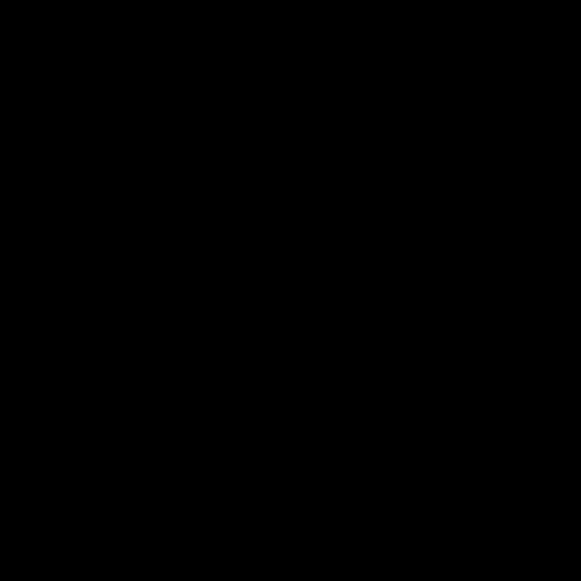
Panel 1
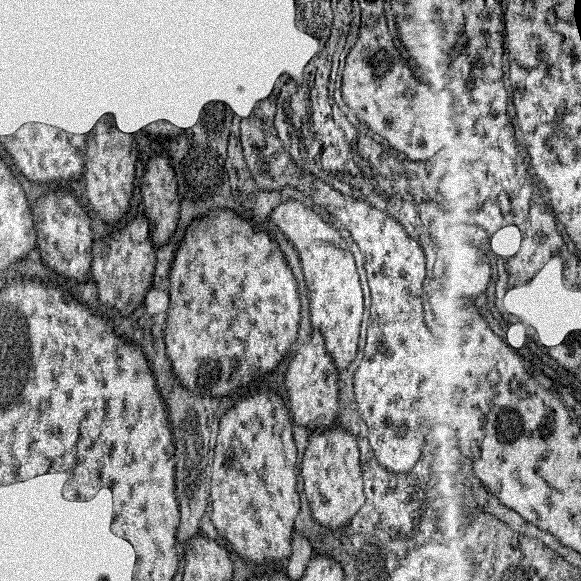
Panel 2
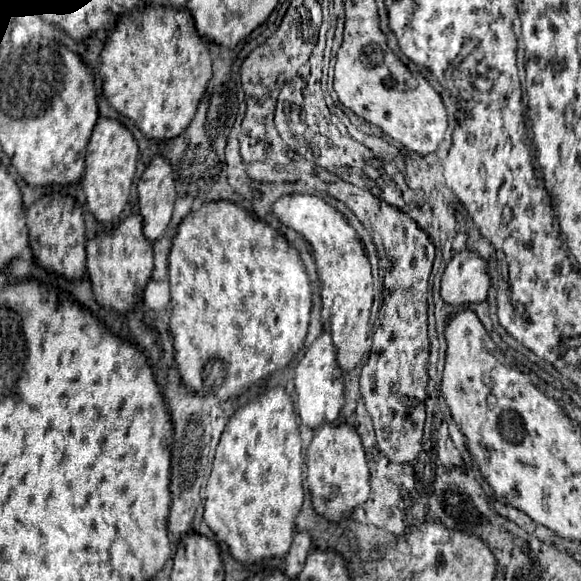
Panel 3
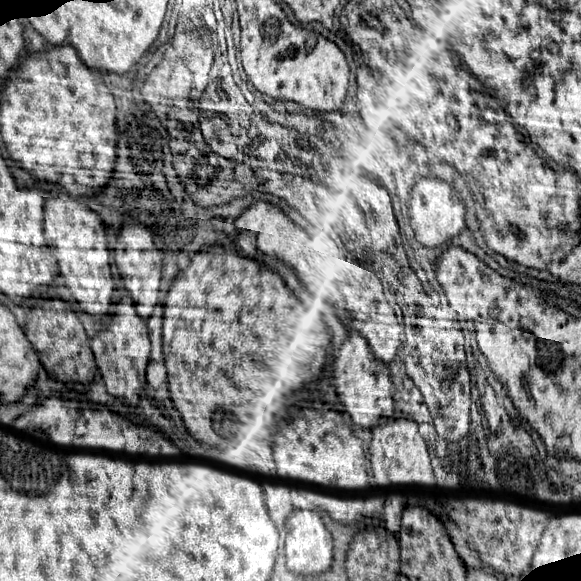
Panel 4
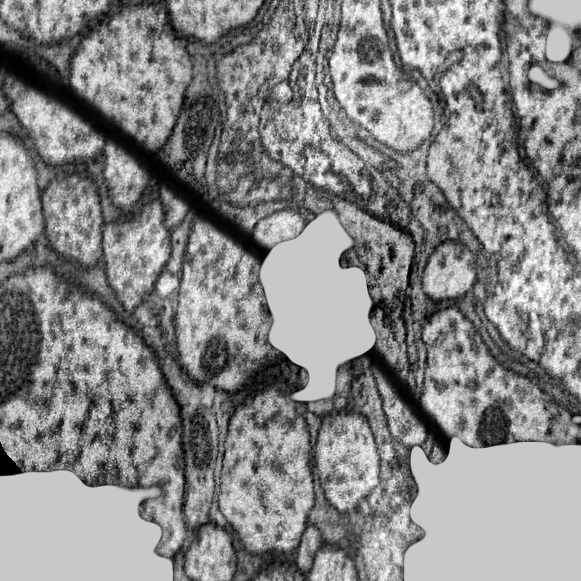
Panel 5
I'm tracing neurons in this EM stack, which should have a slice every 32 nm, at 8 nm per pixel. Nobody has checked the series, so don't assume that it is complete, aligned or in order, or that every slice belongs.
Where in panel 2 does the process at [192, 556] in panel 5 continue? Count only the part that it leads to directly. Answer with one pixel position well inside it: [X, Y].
[208, 579]

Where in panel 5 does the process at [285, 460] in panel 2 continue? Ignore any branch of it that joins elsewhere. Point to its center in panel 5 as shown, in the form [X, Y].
[266, 489]

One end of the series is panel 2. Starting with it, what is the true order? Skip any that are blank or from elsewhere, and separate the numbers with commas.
2, 3, 4, 5

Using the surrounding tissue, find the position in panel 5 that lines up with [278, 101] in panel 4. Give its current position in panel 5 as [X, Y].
[350, 125]

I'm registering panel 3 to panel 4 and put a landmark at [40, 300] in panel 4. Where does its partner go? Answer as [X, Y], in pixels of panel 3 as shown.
[53, 193]

